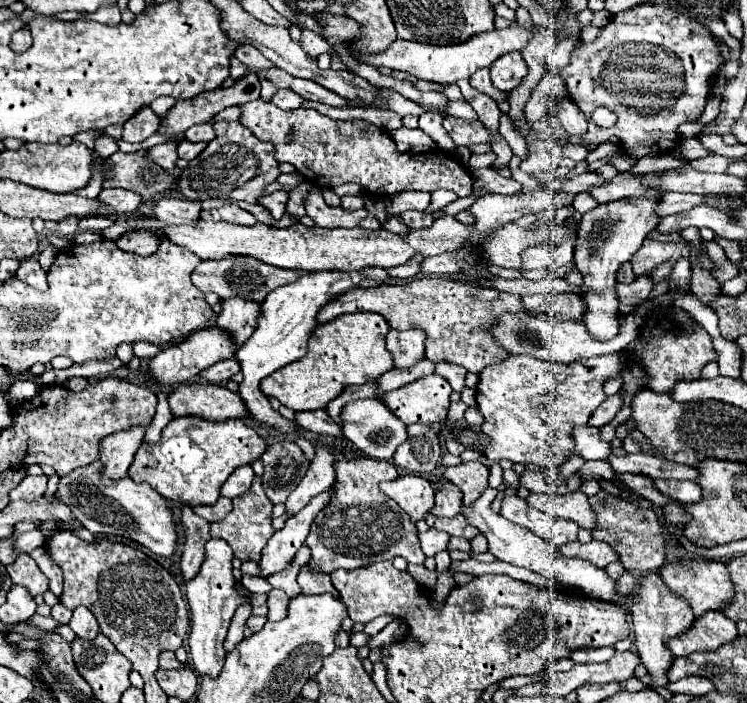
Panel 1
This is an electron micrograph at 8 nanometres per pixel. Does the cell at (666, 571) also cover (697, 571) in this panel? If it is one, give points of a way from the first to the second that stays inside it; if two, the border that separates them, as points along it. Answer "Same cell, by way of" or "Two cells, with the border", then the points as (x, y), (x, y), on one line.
Same cell, by way of (683, 569)

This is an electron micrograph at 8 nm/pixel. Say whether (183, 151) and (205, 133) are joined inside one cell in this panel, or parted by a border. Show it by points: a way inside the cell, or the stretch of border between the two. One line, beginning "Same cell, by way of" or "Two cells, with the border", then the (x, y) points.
Two cells, with the border (186, 140), (193, 141), (194, 143), (204, 142), (207, 144)

